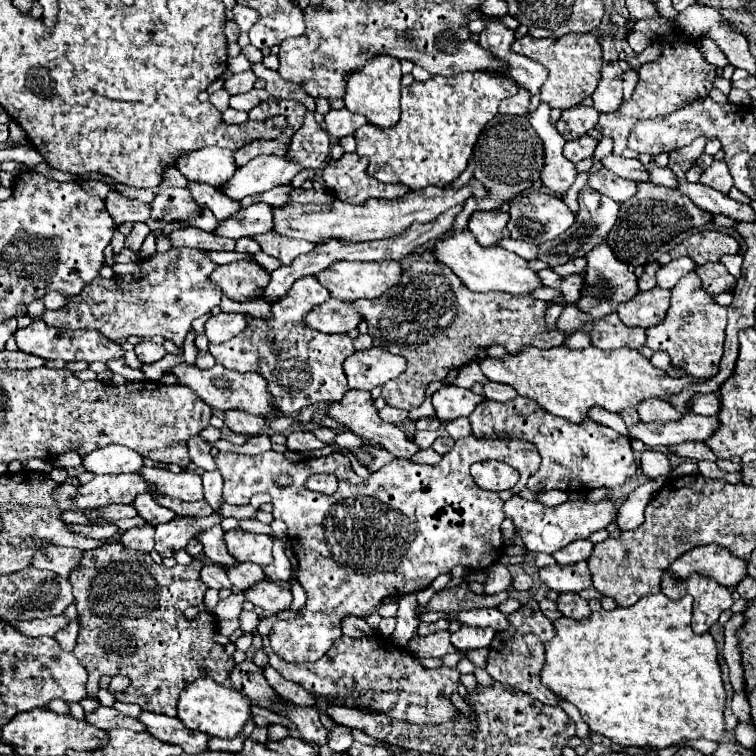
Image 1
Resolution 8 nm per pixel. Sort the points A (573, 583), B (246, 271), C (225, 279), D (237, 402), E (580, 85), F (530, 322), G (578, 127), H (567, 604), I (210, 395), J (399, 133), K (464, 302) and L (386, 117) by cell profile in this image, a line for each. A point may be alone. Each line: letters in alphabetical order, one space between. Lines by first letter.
A
B C
D I
E
F K
G
H
J
L

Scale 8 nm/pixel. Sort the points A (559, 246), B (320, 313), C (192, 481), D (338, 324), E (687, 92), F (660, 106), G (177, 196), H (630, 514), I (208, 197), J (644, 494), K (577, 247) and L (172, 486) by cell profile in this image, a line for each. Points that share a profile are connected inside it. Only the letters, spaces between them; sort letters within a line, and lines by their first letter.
A K
B D
C L
E F
G
H J
I

